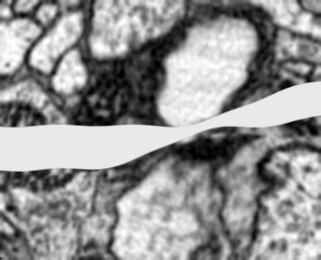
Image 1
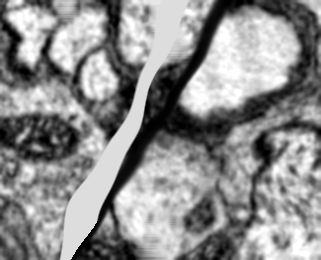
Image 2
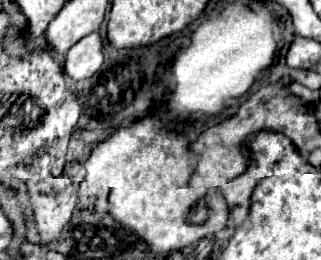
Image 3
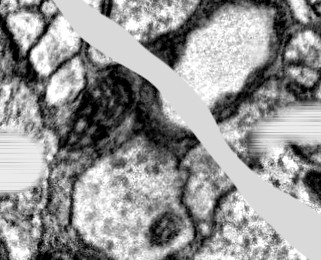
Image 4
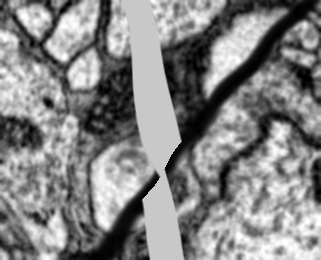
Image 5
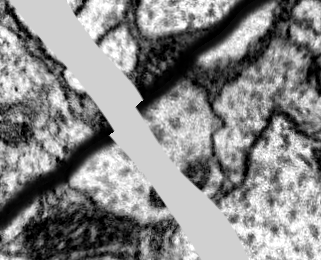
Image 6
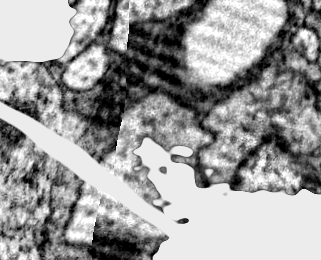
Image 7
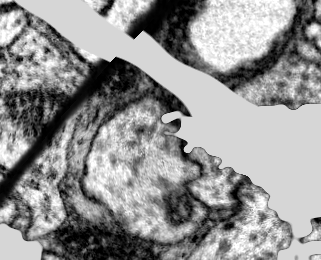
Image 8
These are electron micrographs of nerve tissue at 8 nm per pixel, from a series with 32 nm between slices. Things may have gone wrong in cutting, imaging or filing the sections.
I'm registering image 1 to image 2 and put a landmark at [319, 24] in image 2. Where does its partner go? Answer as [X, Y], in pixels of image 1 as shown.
[278, 23]

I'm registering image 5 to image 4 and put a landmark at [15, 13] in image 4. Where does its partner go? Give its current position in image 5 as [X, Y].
[21, 9]

